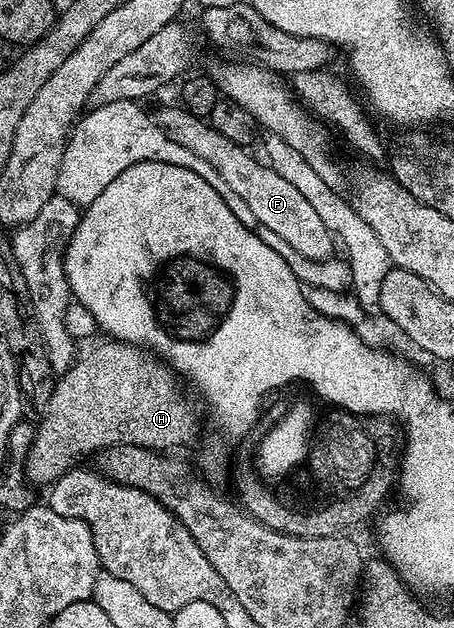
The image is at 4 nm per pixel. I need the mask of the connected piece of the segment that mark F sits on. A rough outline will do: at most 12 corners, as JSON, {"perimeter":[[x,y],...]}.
{"perimeter":[[181,105],[154,120],[216,167],[262,229],[313,261],[336,243],[308,199]]}

